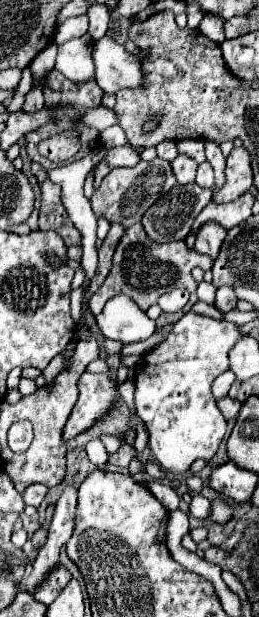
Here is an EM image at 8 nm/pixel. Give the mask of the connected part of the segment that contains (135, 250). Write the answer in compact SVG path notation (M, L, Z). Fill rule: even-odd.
M141 224L131 226L121 236L121 240L115 248L115 256L113 256L113 268L111 268L109 276L105 278L105 282L101 284L101 288L93 294L89 308L91 308L93 316L97 316L109 298L113 298L117 294L127 294L143 312L147 312L149 306L157 304L159 296L163 296L175 288L187 288L189 292L195 292L197 282L191 276L191 270L195 266L201 266L203 270L211 270L213 260L197 254L195 250L189 250L183 240L157 244L145 234Z

